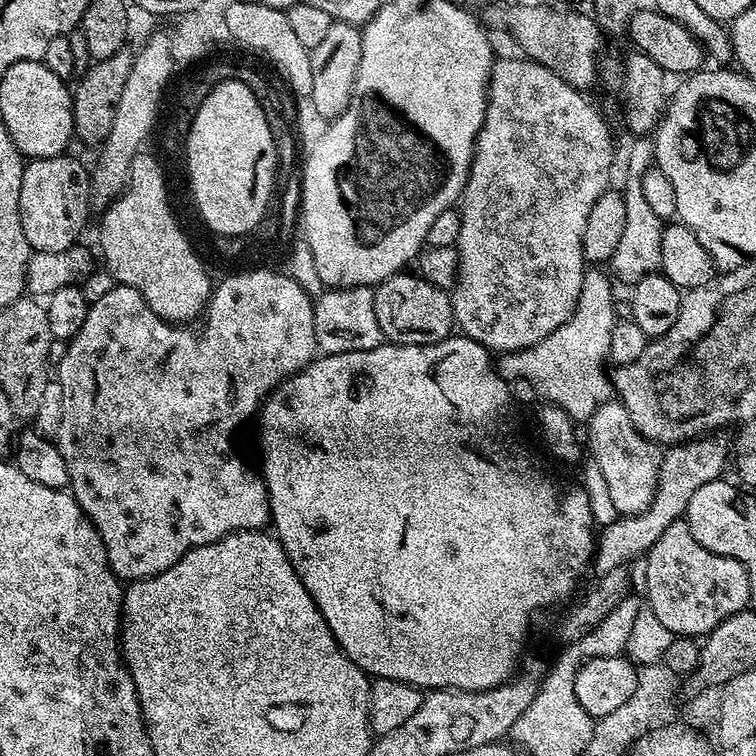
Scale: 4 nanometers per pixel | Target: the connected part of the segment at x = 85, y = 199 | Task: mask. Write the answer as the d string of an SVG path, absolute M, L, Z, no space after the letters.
M72 154L50 158L29 159L22 174L20 191L20 217L22 234L33 252L64 251L81 238L80 231L88 224L92 207L92 178L87 167L83 168Z

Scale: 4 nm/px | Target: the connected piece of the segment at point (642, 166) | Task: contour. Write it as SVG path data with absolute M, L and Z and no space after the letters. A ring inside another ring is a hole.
M648 136L637 137L631 142L633 144L626 160L626 184L622 186L626 202L626 227L622 230L618 249L608 261L609 267L612 267L611 275L618 282L620 280L626 283L626 286L636 283L642 277L659 269L662 258L662 234L666 227L665 223L658 218L658 214L654 213L647 204L646 194L642 189L645 172L653 167L655 161L655 143Z

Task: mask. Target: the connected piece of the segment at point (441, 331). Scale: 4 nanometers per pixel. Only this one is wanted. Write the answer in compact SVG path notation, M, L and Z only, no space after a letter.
M408 270L398 272L375 285L374 315L378 318L378 326L385 341L393 344L437 344L447 340L454 332L451 295Z

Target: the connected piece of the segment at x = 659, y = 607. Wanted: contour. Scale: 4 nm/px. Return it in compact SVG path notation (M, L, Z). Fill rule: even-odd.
M677 522L670 525L654 542L654 546L643 561L646 574L646 586L643 591L646 596L647 607L652 608L666 628L676 636L690 636L693 638L707 637L708 633L716 629L726 618L745 611L750 604L750 578L746 574L746 566L729 556L714 554L706 550L698 542L694 542L694 534L690 534L687 523Z

